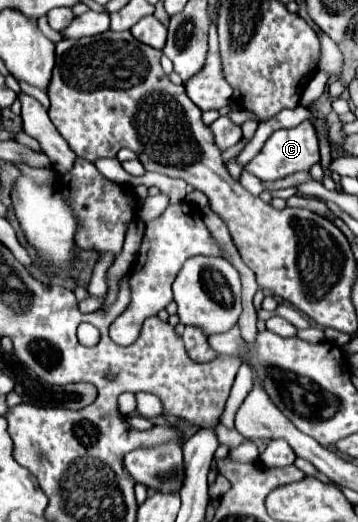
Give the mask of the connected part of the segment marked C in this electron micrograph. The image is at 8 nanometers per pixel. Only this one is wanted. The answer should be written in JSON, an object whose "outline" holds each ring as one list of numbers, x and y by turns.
{"outline":[[308,120,299,123,291,129,279,129,275,131,263,149,245,165,249,173,255,177,261,177,263,181,277,181,281,177,287,177,297,171,309,171,310,168,320,162,319,143,315,130]]}

